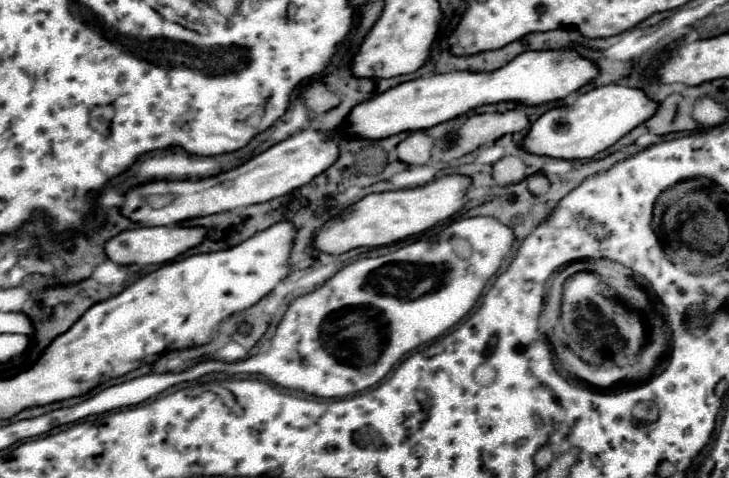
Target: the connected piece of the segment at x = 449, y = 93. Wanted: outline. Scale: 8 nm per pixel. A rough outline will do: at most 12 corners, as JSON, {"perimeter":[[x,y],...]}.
{"perimeter":[[575,49],[495,71],[401,83],[353,107],[349,133],[385,139],[481,105],[535,107],[597,75]]}

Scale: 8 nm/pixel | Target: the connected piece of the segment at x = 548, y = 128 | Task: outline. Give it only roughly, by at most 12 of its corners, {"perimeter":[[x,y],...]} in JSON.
{"perimeter":[[627,85],[593,87],[543,113],[535,155],[591,159],[655,115]]}

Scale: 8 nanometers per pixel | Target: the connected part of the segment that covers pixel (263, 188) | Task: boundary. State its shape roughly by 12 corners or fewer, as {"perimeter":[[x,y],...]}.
{"perimeter":[[305,129],[199,181],[131,189],[141,225],[283,197],[327,171],[339,143]]}

